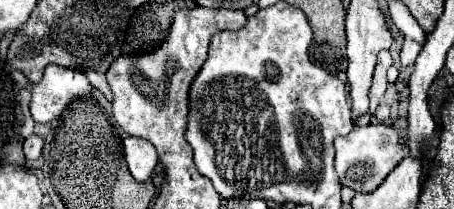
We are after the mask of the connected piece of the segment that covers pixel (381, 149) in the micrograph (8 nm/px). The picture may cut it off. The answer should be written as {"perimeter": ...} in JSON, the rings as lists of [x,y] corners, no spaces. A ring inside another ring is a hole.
{"perimeter":[[[368,124],[362,128],[352,128],[348,136],[340,136],[334,140],[334,148],[336,148],[338,178],[344,186],[356,192],[374,192],[384,182],[388,172],[404,156],[408,156],[406,146],[398,138],[398,132],[384,124]]]}

